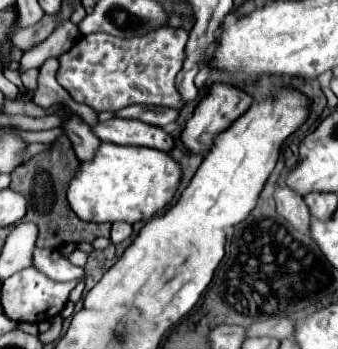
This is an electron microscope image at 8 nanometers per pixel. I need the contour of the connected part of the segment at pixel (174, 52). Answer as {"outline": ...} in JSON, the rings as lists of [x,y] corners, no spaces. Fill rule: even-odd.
{"outline":[[[162,27],[144,37],[130,39],[120,39],[108,33],[84,35],[60,57],[56,79],[74,101],[86,103],[96,111],[120,111],[136,103],[182,109],[184,103],[174,79],[184,61],[186,41],[188,31],[172,27]]]}

